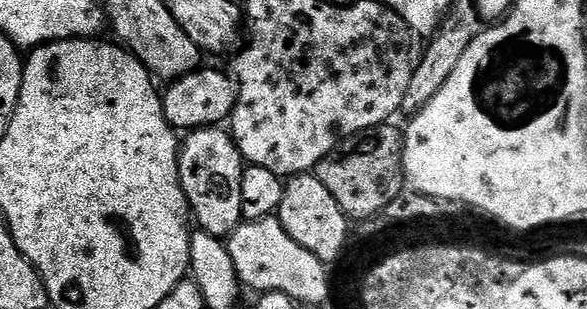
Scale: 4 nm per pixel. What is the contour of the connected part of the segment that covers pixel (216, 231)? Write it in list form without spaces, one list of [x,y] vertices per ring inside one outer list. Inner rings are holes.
[[[215,126],[198,128],[190,131],[182,139],[178,149],[177,173],[184,201],[187,206],[189,204],[198,223],[197,226],[209,235],[225,238],[232,234],[234,228],[239,226],[243,220],[242,178],[245,161],[234,144],[232,135],[228,131],[222,133],[219,130],[221,129]]]

